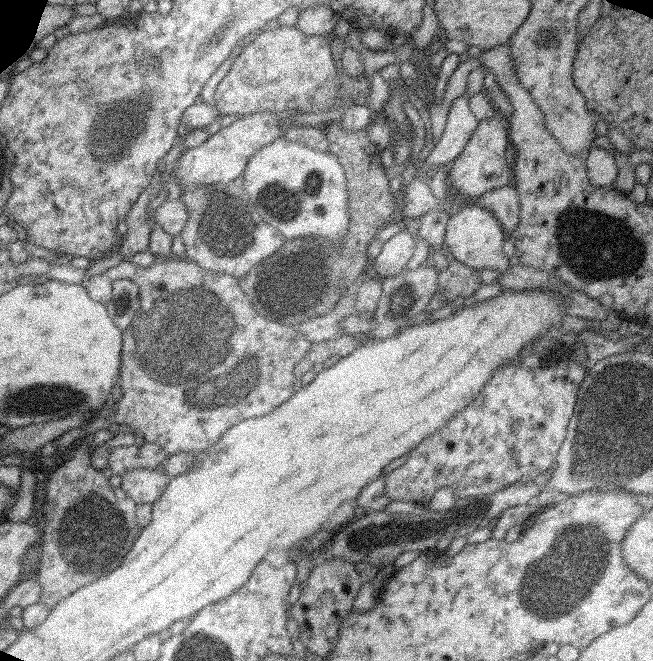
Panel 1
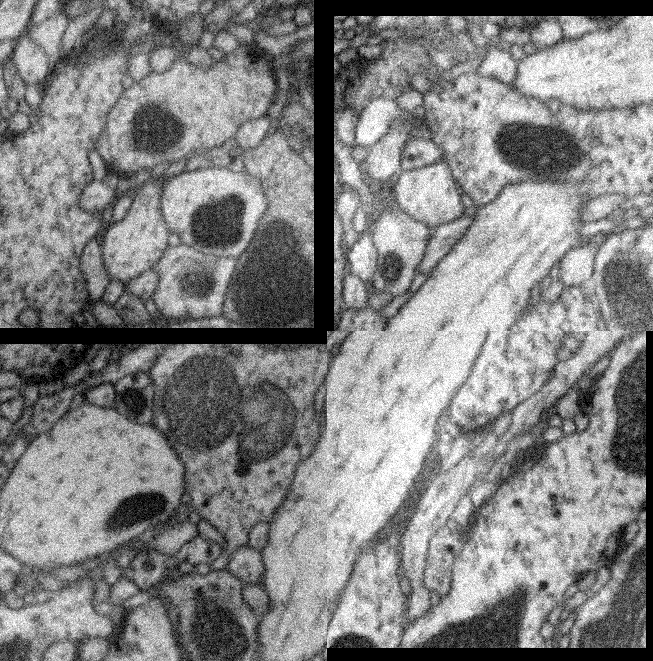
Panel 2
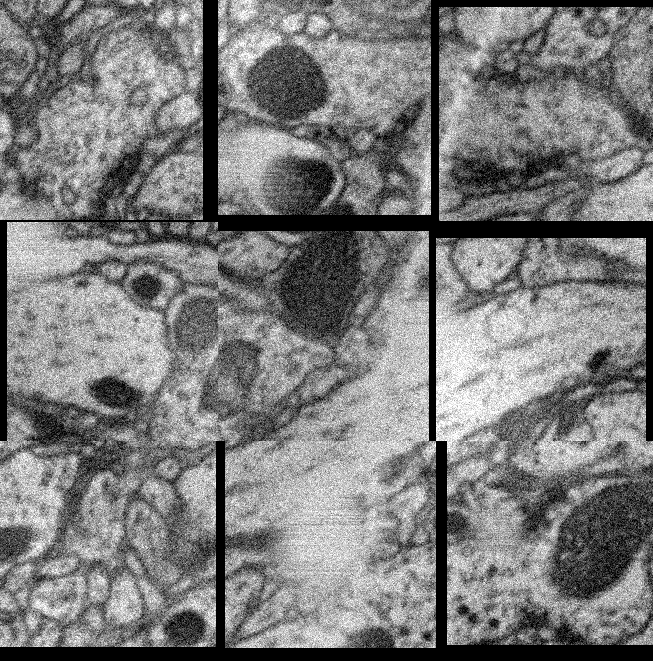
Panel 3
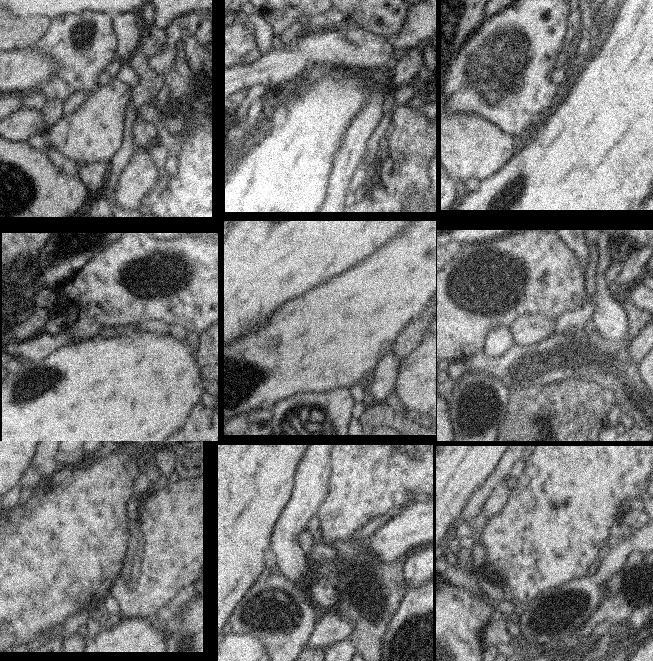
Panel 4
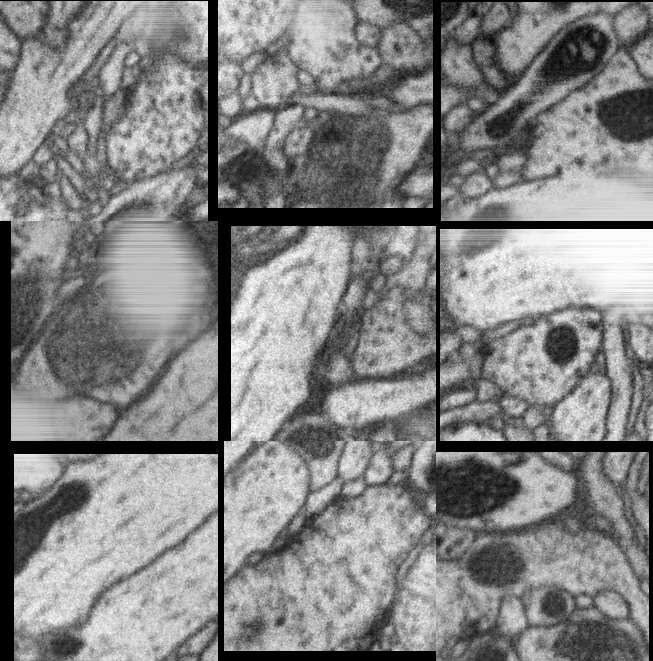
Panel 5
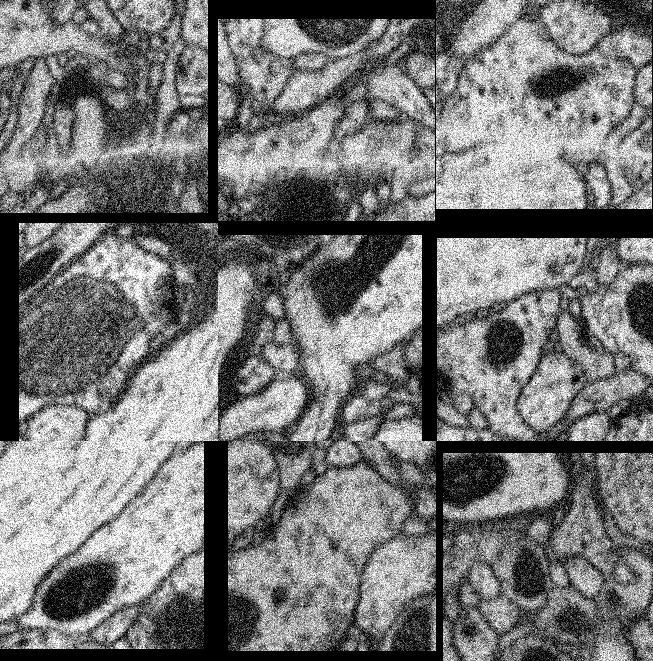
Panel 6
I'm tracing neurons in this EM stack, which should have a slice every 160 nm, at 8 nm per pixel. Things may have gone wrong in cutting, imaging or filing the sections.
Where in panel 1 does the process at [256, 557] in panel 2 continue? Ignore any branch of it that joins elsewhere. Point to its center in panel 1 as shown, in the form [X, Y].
[146, 485]

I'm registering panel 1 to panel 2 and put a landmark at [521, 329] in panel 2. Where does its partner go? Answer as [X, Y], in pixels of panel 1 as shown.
[503, 396]

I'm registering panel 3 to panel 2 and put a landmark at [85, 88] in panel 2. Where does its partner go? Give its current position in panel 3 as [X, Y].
[242, 10]

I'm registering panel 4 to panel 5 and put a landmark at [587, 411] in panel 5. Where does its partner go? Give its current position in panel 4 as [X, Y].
[107, 115]

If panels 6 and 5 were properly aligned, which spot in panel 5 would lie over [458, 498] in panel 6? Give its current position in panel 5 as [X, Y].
[482, 514]

